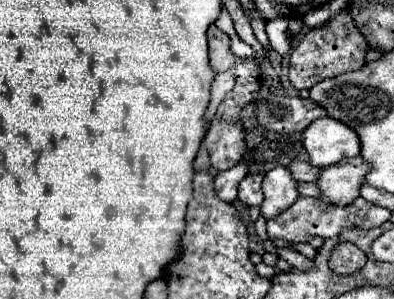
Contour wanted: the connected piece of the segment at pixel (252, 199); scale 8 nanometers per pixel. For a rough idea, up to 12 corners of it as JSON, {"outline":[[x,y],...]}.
{"outline":[[247,174],[239,184],[239,200],[247,206],[263,202],[263,174]]}

